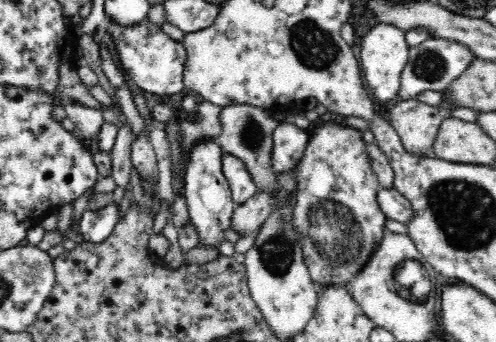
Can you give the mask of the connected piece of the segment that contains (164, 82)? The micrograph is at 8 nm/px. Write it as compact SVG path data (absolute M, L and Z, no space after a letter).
M107 17L107 30L117 51L118 61L126 75L141 90L157 98L168 99L172 94L186 91L183 84L184 64L187 60L187 51L182 42L172 40L162 32L161 26L150 22L144 17L138 25L118 25Z

